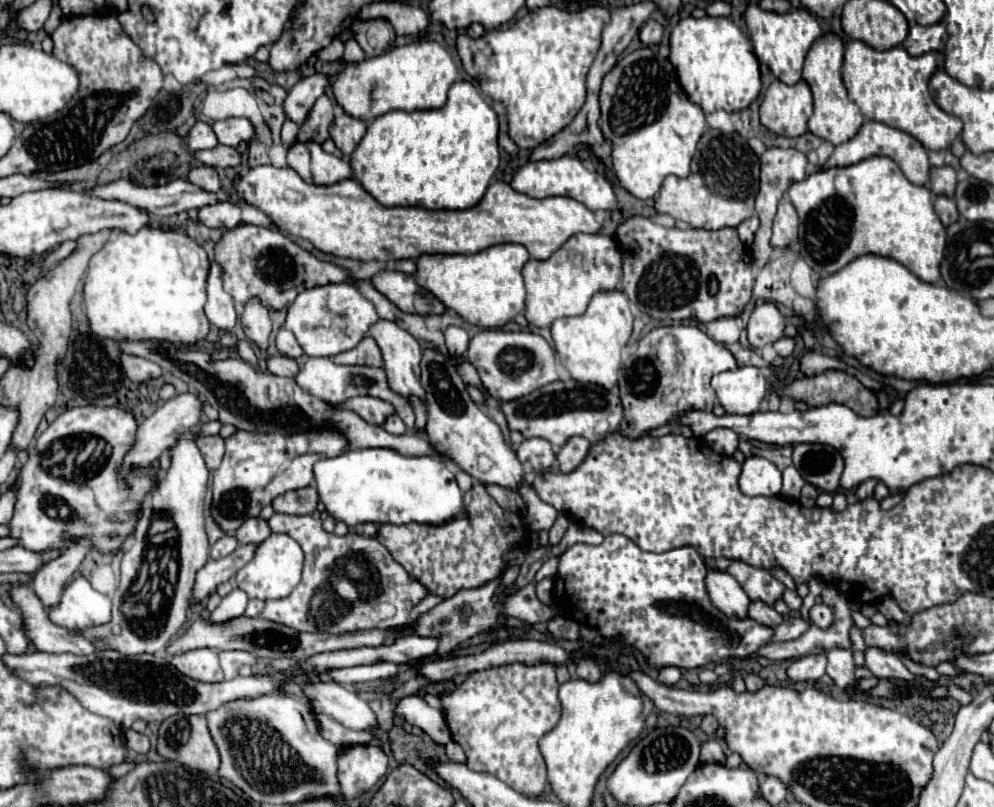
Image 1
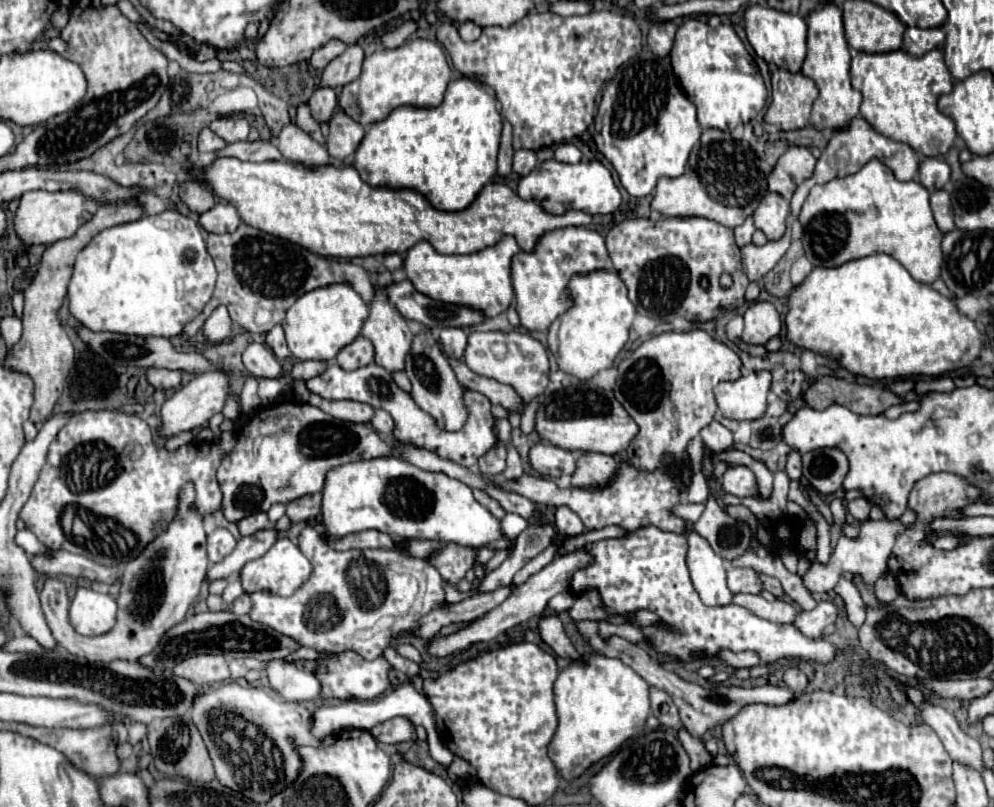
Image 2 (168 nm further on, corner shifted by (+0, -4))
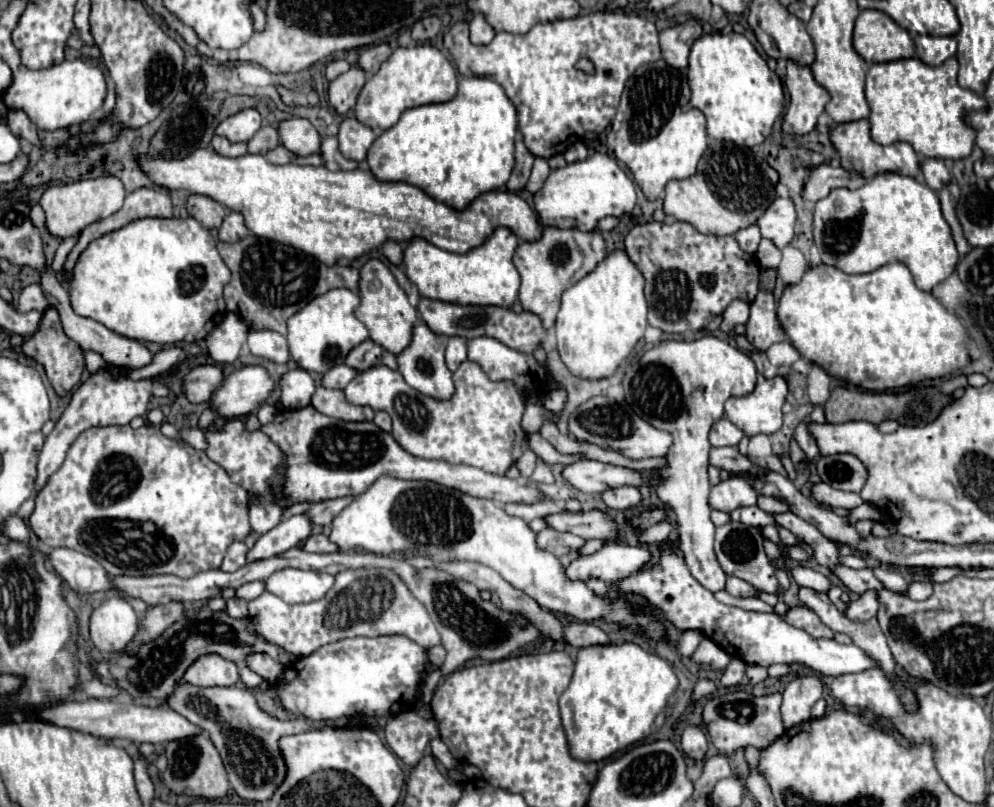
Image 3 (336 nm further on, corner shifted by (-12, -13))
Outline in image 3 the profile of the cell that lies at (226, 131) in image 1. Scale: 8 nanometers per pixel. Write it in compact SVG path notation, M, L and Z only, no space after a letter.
M246 108L244 112L238 112L236 116L228 116L228 120L222 120L216 126L216 134L226 136L230 142L248 142L254 132L262 126L260 124L260 112L256 108Z

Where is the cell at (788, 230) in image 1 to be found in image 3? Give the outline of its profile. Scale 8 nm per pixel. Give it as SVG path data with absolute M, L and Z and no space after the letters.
M776 198L756 220L762 238L768 238L776 248L784 248L794 238L796 228L796 208L790 198Z

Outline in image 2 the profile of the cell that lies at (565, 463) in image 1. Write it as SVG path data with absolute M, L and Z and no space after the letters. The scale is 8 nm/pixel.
M586 451L576 459L576 471L572 475L574 487L600 487L608 483L616 473L616 459L604 453Z

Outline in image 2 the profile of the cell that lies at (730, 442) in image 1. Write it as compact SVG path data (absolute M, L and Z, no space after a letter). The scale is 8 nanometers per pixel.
M714 419L710 425L706 425L700 435L702 435L702 441L704 441L706 451L710 451L710 453L728 451L728 449L732 449L732 445L734 445L734 435L732 435L732 431L726 429L724 425L720 425L716 419Z

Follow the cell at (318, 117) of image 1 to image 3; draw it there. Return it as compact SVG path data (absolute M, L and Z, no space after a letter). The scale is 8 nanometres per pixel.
M352 64L348 72L340 74L336 80L330 82L328 98L338 114L346 114L356 104L356 98L364 82L366 82L366 72L358 64Z

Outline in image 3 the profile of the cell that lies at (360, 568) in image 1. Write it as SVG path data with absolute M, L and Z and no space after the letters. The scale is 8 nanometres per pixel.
M386 568L344 570L336 574L336 584L324 598L308 604L292 606L278 596L264 592L262 596L248 602L248 616L260 636L264 636L270 644L282 646L296 658L308 656L324 644L356 636L404 634L426 650L440 644L440 636L426 608L412 596L406 584L392 570Z

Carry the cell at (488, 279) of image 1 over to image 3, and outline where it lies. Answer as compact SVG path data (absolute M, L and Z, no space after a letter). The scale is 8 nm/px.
M504 226L496 228L482 246L476 246L466 254L452 254L426 242L424 238L412 238L404 248L406 276L412 284L416 284L424 298L454 304L496 304L508 308L516 300L520 288L520 276L512 264L516 246L518 238Z

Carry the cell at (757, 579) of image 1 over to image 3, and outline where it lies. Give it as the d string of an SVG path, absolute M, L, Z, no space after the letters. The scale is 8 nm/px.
M728 576L726 592L736 596L736 598L748 598L748 596L756 596L758 594L758 590L752 588L752 584L748 584L746 580L740 580L736 576Z

